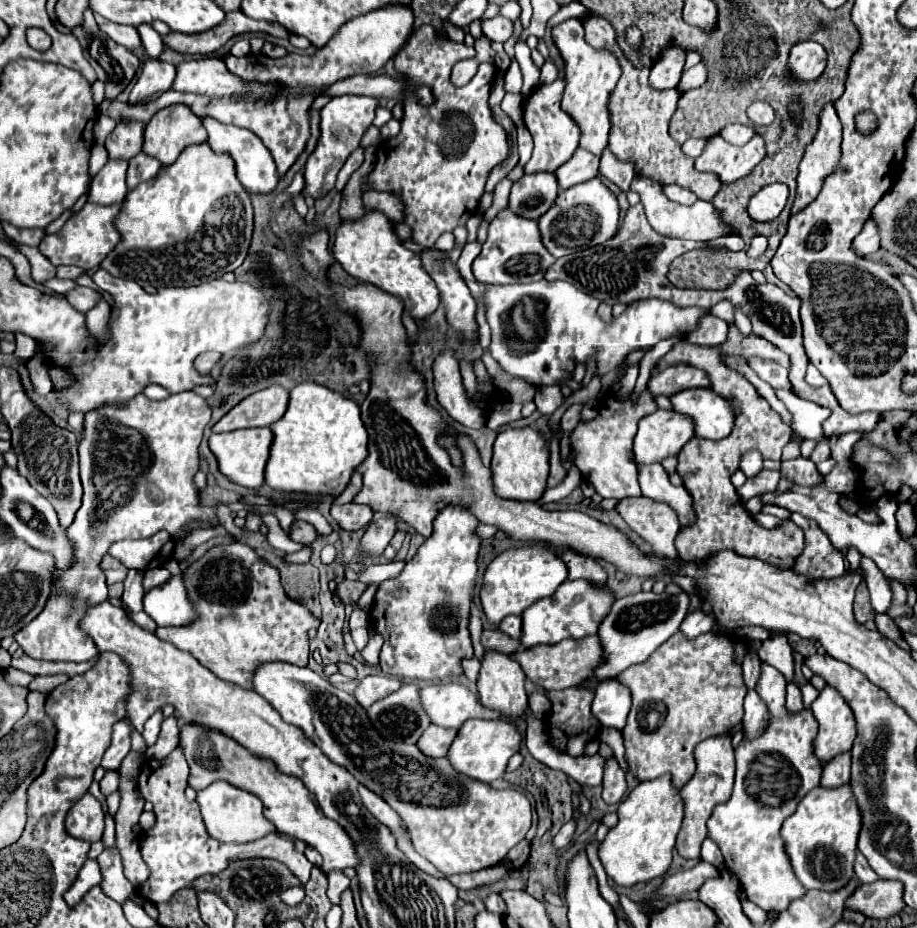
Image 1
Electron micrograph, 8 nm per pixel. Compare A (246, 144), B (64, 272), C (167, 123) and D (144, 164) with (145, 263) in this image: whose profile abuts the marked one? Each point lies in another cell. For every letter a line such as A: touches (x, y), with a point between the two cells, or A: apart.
A: touches (234, 166)
B: apart
C: touches (183, 150)
D: touches (146, 180)

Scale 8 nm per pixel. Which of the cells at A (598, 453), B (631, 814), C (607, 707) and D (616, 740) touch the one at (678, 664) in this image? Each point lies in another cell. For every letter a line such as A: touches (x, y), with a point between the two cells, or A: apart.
A: apart
B: touches (662, 774)
C: touches (631, 699)
D: touches (625, 751)

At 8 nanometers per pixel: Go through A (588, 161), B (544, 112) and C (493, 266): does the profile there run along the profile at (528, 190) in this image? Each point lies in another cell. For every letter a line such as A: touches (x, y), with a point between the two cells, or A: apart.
A: touches (557, 181)
B: touches (540, 171)
C: touches (520, 214)

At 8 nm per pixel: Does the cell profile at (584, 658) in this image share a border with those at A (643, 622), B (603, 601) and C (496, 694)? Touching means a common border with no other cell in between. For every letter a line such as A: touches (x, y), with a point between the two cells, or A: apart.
A: touches (602, 656)
B: touches (560, 642)
C: touches (520, 665)

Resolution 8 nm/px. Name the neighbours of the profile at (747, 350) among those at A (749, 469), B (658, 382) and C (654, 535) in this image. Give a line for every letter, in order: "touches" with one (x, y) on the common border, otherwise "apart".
A: touches (746, 452)
B: touches (691, 366)
C: touches (674, 542)

